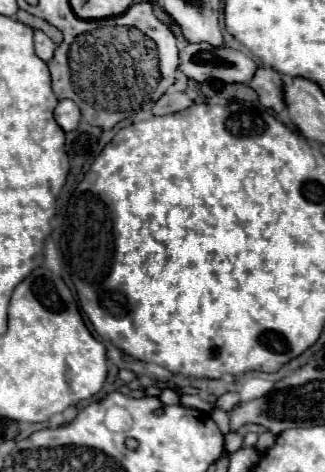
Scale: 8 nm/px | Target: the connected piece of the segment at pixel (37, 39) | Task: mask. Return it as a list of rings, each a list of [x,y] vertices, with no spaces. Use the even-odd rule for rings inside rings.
[[[34,31],[34,49],[36,49],[36,55],[42,59],[42,61],[50,61],[54,57],[54,51],[56,51],[56,45],[52,43],[50,37],[46,37],[42,31]]]

